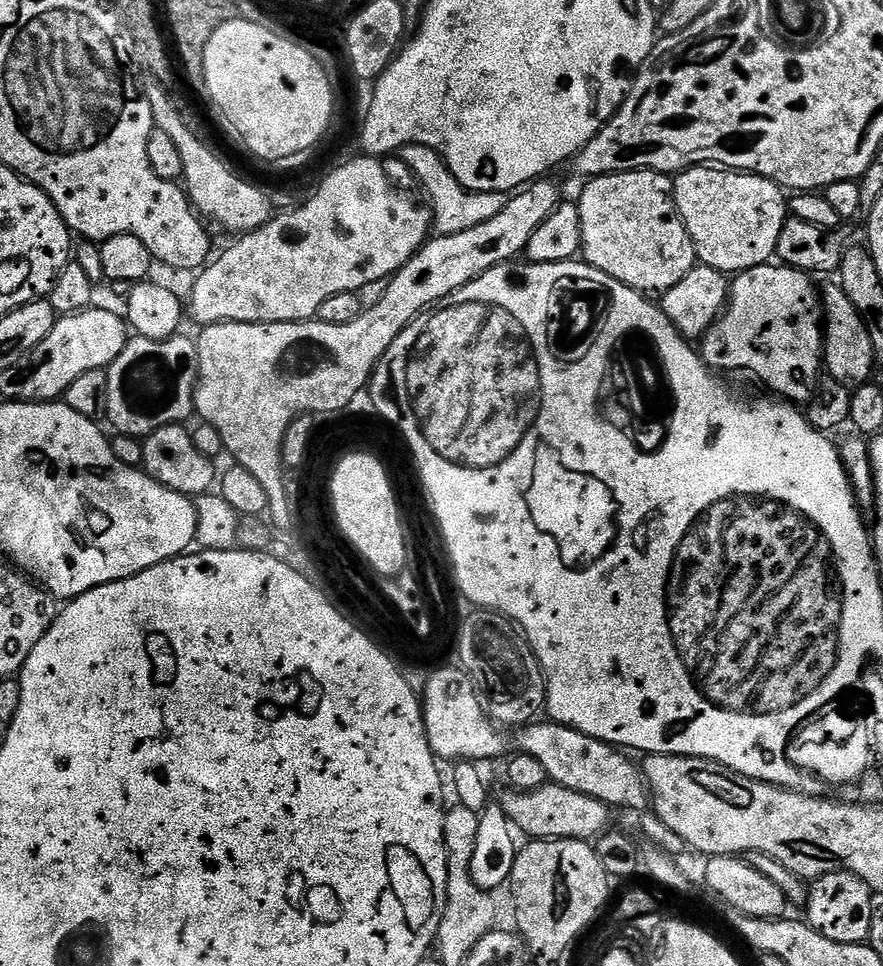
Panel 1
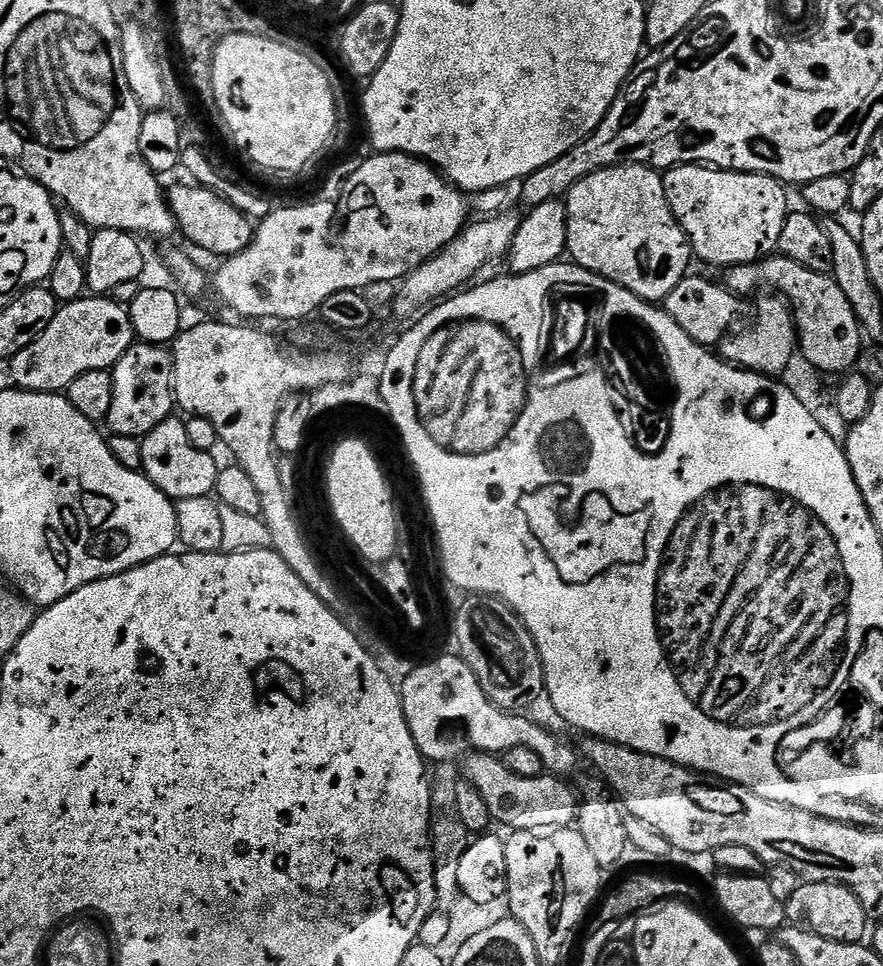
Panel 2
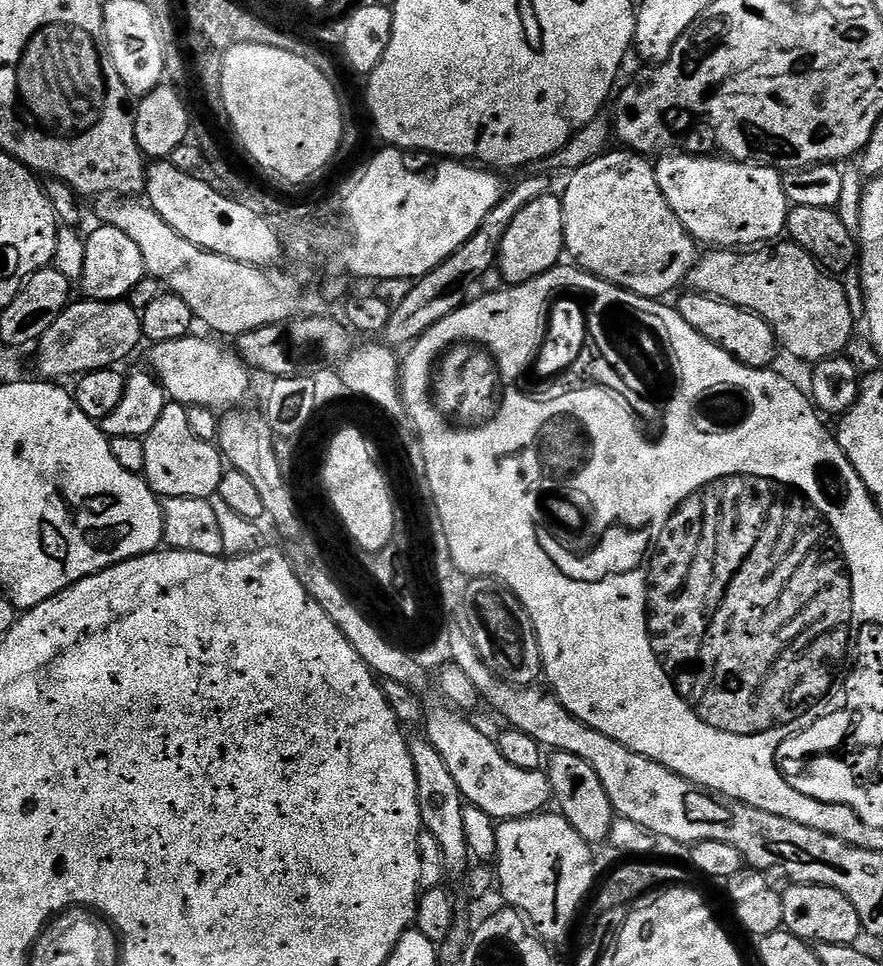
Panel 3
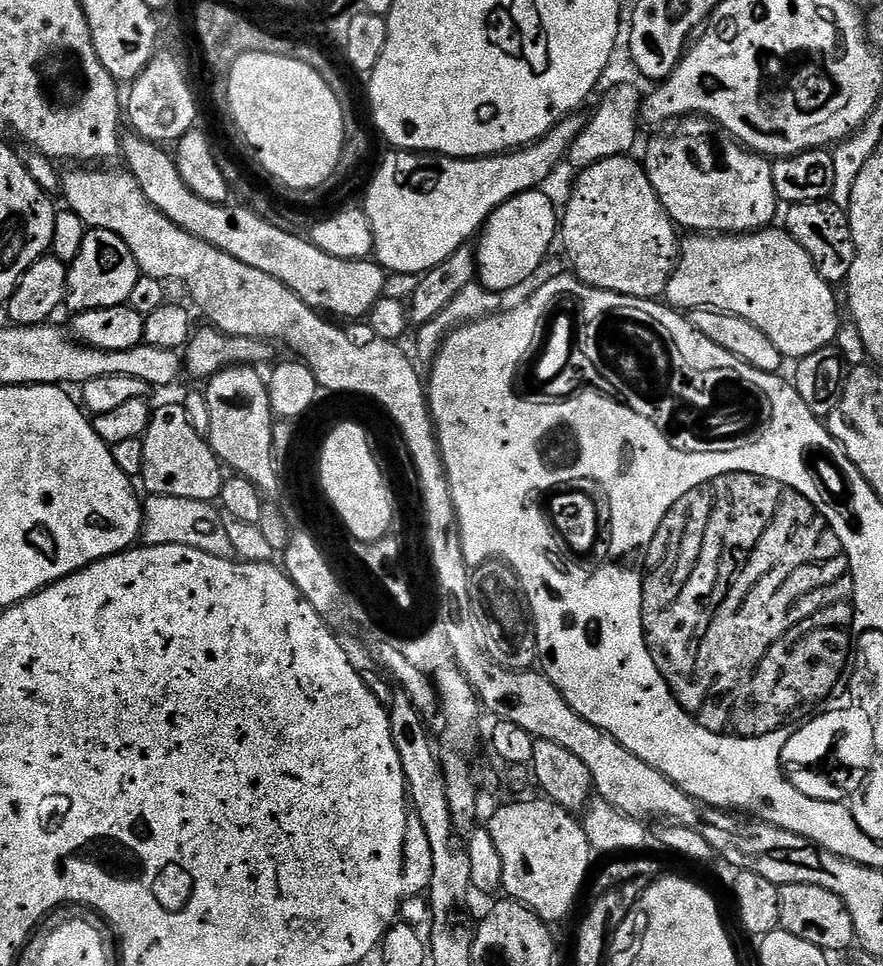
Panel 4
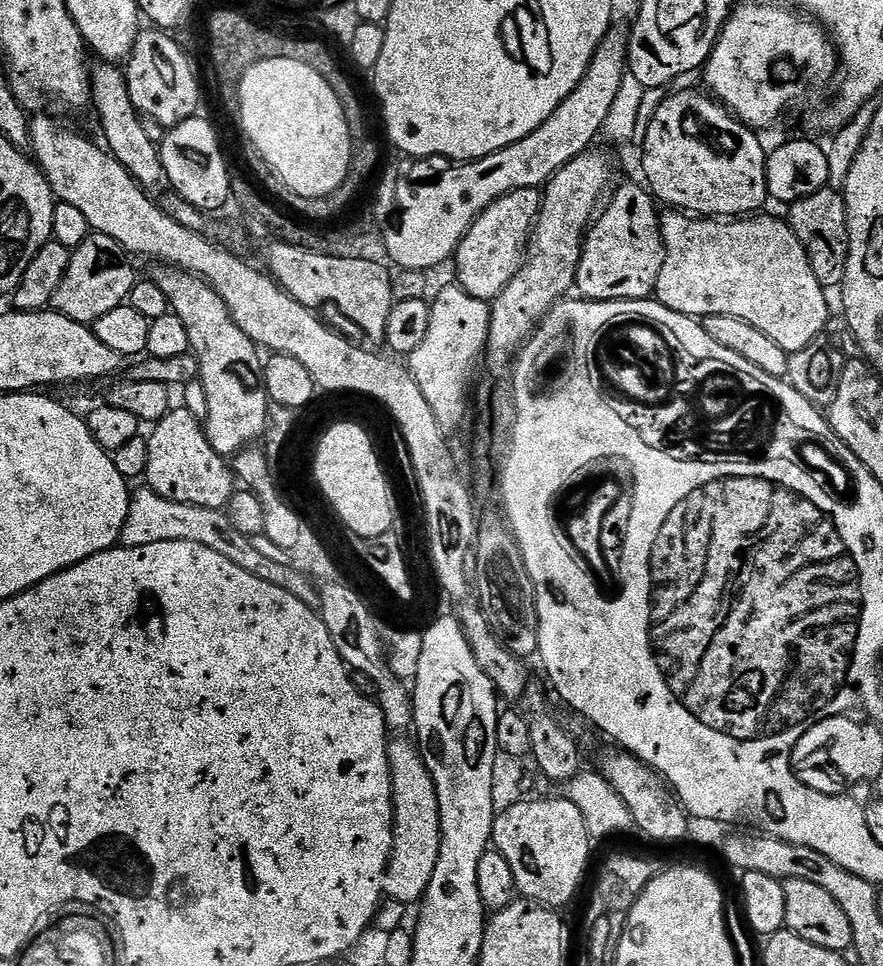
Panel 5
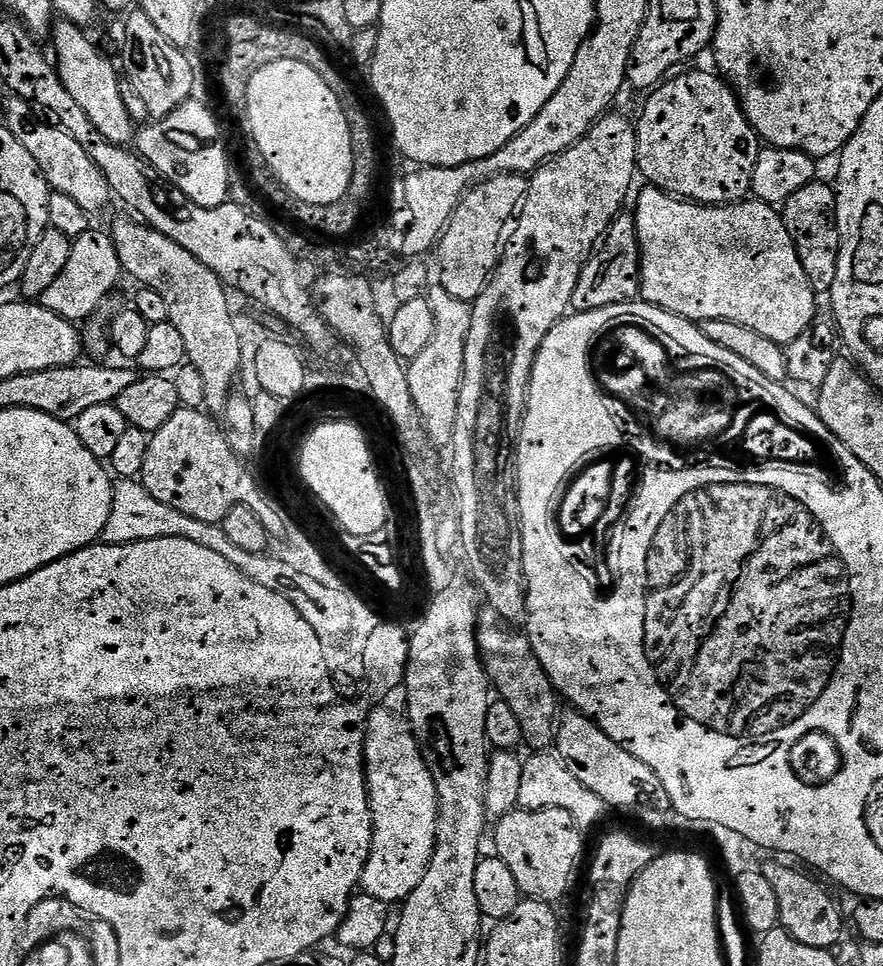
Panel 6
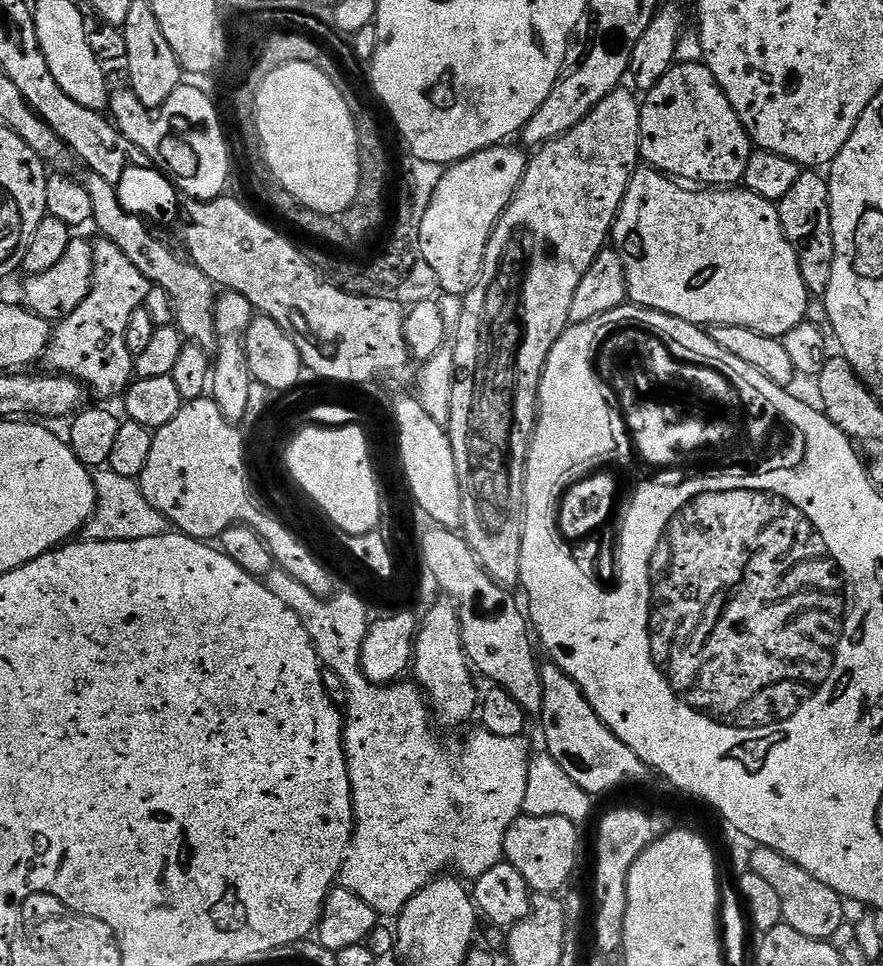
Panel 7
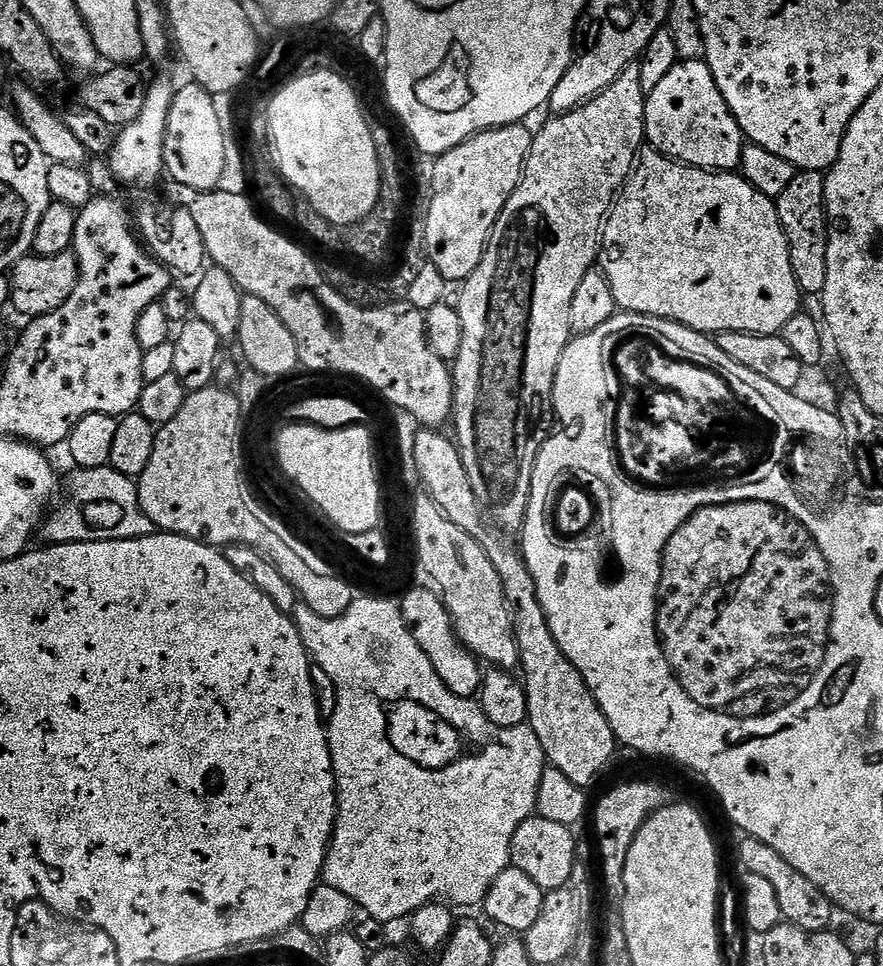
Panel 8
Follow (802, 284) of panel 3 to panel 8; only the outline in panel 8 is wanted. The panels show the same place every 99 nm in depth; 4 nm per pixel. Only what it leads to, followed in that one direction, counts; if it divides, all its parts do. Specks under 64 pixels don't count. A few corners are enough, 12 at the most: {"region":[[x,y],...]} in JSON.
{"region":[[648,146],[604,221],[621,313],[779,334],[776,201]]}

